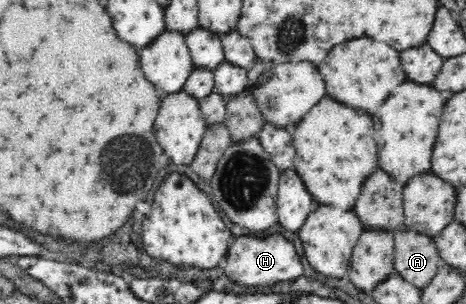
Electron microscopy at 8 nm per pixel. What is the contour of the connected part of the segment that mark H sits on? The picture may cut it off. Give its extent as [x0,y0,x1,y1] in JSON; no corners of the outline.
[223,234,305,286]

